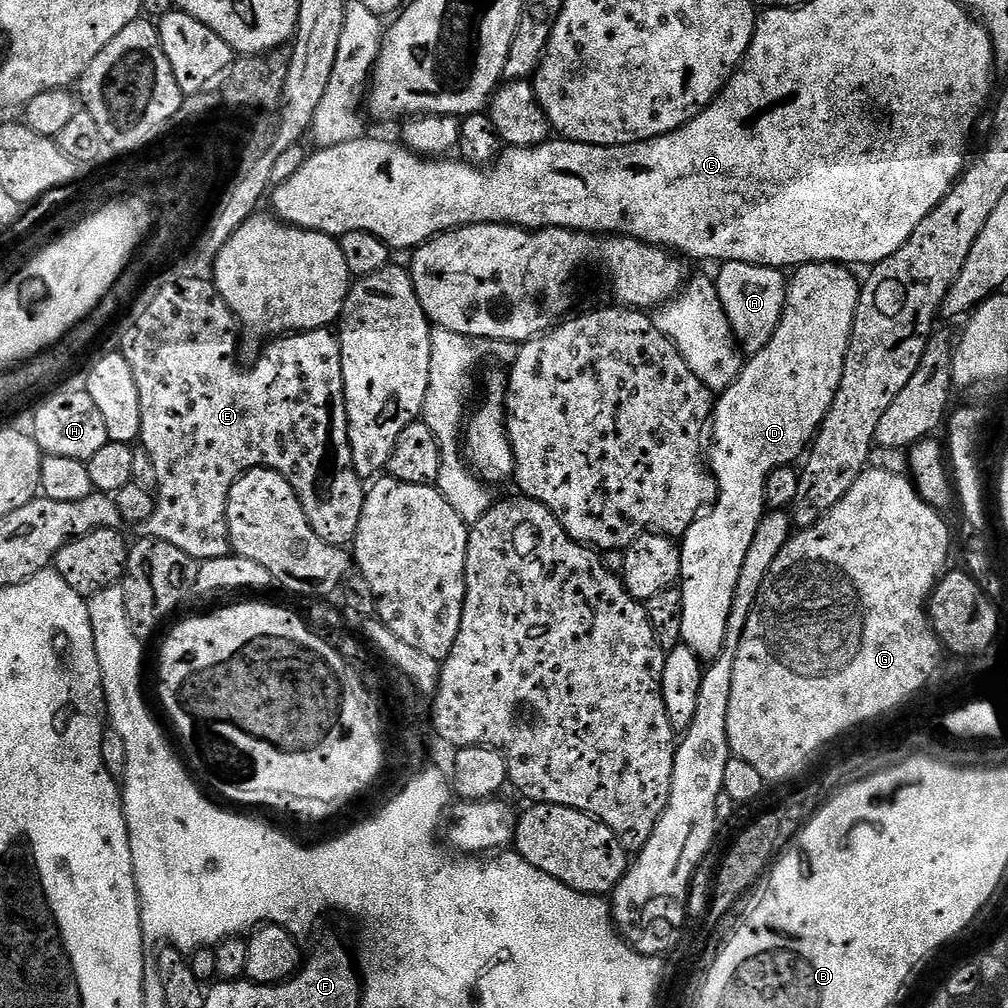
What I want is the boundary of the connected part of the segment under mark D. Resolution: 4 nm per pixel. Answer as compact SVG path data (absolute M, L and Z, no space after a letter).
M829 263L804 264L795 269L787 281L784 313L776 333L765 348L749 359L752 360L749 364L747 361L741 367L740 377L715 401L710 421L712 453L709 456L707 453L706 460L718 493L714 500L716 509L712 516L705 515L695 520L684 533L680 544L682 570L678 591L684 607L683 643L694 650L701 661L715 661L724 651L726 628L730 610L734 606L738 576L742 574L746 554L751 550L754 536L758 534L758 526L766 515L764 499L768 496L768 479L779 468L794 463L796 459L799 461L809 451L816 433L824 425L824 419L836 401L836 395L840 393L862 287L861 281L856 281L848 272L851 271L845 265Z

